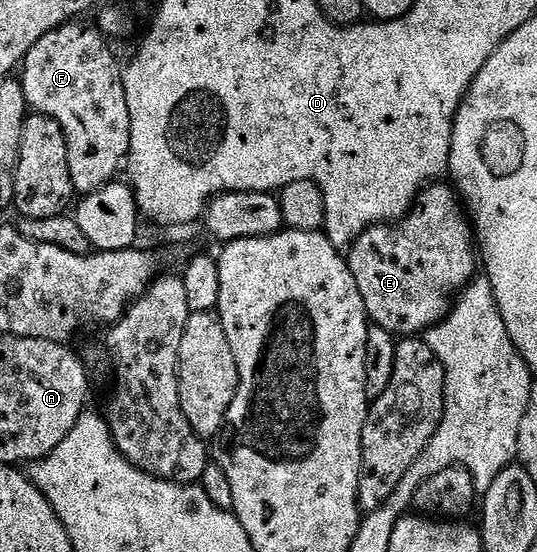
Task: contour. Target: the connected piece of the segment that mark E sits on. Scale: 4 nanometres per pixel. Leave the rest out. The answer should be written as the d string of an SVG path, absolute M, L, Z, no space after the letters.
M442 184L425 187L406 217L368 227L348 247L350 271L364 300L367 319L395 336L418 336L438 325L450 313L455 295L474 281L474 269L480 266L474 228L457 189L450 184L438 185Z

